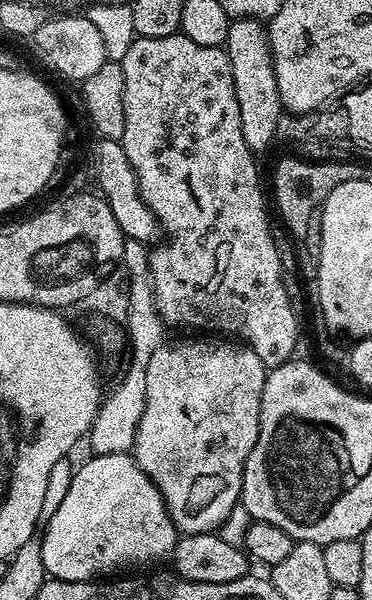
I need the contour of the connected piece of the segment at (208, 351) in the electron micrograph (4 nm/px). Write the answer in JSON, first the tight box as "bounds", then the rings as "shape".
{"bounds":[133,337,268,535],"shape":[[[199,337],[164,341],[149,357],[145,369],[145,409],[135,427],[133,458],[157,485],[176,532],[185,535],[215,533],[225,517],[240,504],[245,461],[257,445],[261,393],[268,368],[253,349],[227,337]]]}

